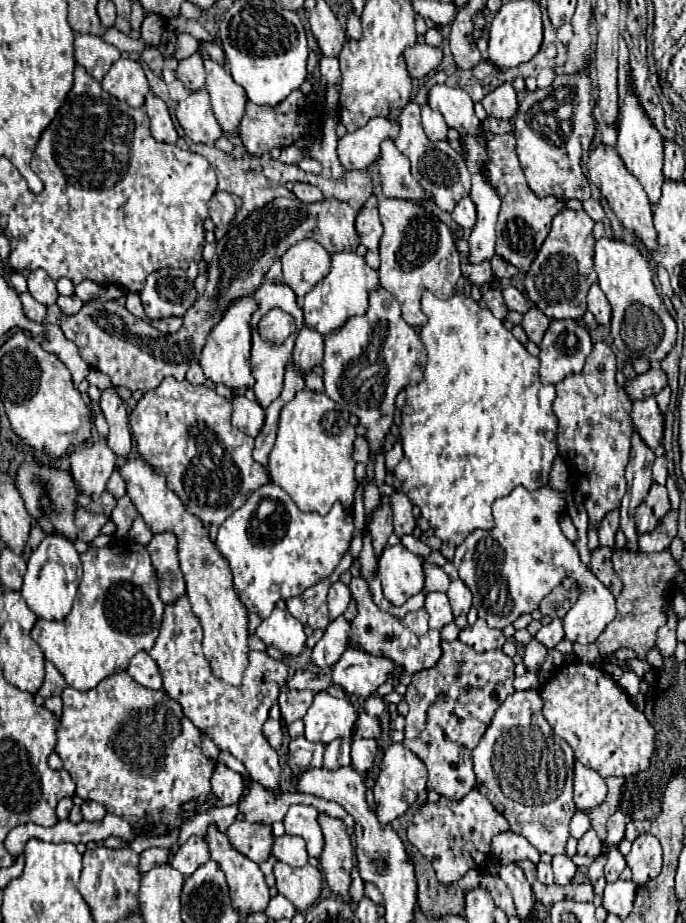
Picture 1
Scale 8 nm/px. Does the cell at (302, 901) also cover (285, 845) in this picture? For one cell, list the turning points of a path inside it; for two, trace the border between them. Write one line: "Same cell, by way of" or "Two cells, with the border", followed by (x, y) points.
Two cells, with the border (277, 861), (280, 861), (281, 863), (286, 863), (291, 867), (303, 867), (303, 865), (308, 864)

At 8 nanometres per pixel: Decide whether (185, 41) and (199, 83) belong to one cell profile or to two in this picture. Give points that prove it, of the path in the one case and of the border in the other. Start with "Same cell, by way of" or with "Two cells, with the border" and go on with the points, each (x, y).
Two cells, with the border (179, 60), (185, 59), (186, 56), (191, 56), (193, 55), (193, 53), (198, 52)

